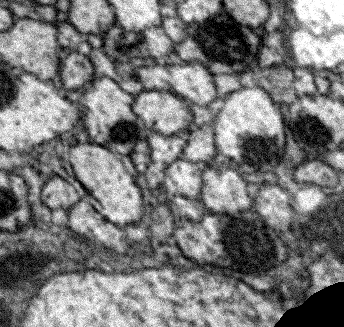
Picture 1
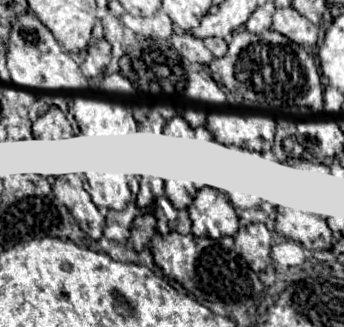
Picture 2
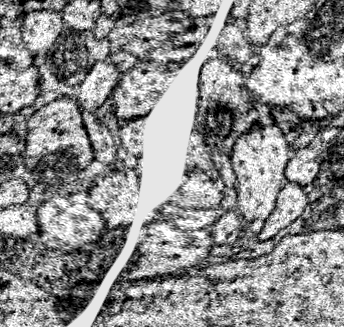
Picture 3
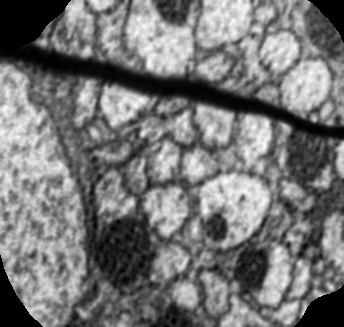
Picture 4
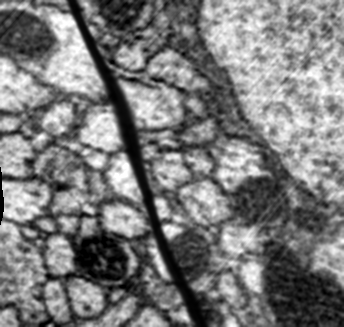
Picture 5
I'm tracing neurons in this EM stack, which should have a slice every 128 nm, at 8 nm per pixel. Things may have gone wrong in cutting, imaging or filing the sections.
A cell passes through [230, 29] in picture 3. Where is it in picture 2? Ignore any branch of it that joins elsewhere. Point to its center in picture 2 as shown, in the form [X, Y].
[99, 57]

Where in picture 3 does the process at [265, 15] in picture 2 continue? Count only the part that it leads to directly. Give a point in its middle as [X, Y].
[82, 14]

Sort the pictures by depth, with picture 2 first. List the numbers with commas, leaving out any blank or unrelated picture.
2, 4, 1, 5, 3

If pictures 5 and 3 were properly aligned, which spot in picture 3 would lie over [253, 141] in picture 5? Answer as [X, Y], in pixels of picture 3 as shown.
[191, 268]

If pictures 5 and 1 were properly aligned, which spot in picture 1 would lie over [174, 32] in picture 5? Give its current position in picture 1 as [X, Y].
[59, 238]

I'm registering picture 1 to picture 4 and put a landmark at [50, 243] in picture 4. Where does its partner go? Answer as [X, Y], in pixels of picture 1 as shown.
[215, 314]

